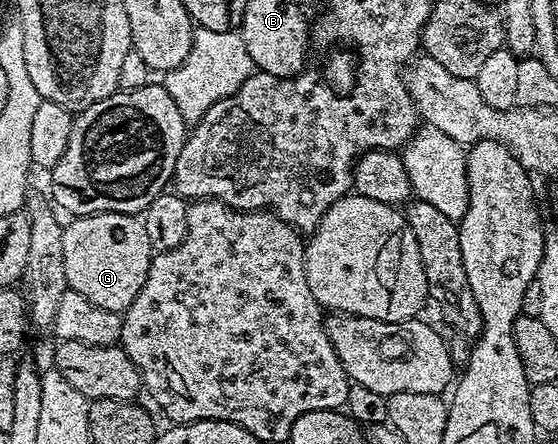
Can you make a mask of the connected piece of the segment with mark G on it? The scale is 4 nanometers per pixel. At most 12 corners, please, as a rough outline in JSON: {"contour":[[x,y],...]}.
{"contour":[[141,219],[64,227],[69,291],[125,312],[152,255]]}

